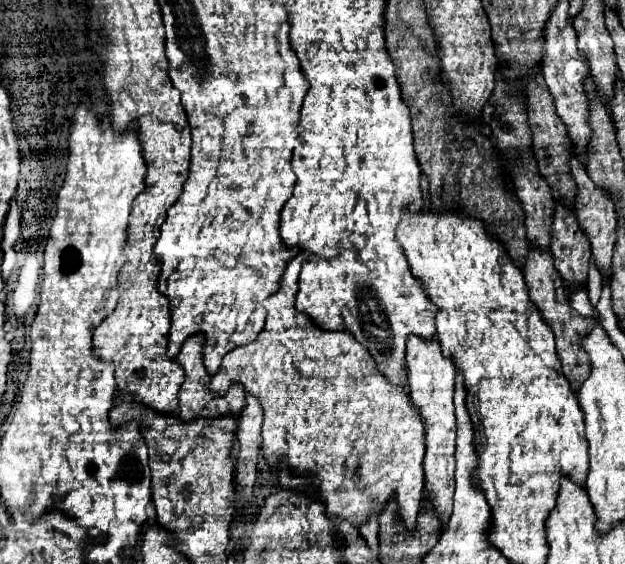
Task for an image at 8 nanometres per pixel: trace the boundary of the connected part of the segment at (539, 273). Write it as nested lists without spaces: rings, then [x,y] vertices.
[[[532,248],[528,252],[528,258],[526,258],[524,278],[526,278],[528,292],[532,296],[532,302],[536,304],[542,318],[548,322],[548,326],[554,332],[556,352],[558,352],[558,358],[562,362],[562,372],[568,378],[572,390],[578,392],[580,382],[584,382],[584,378],[588,378],[588,370],[590,370],[588,354],[584,354],[584,350],[580,350],[580,334],[588,334],[588,318],[580,318],[580,314],[572,314],[572,308],[568,306],[568,292],[564,288],[560,274],[554,268],[554,260],[552,260],[550,252]]]

